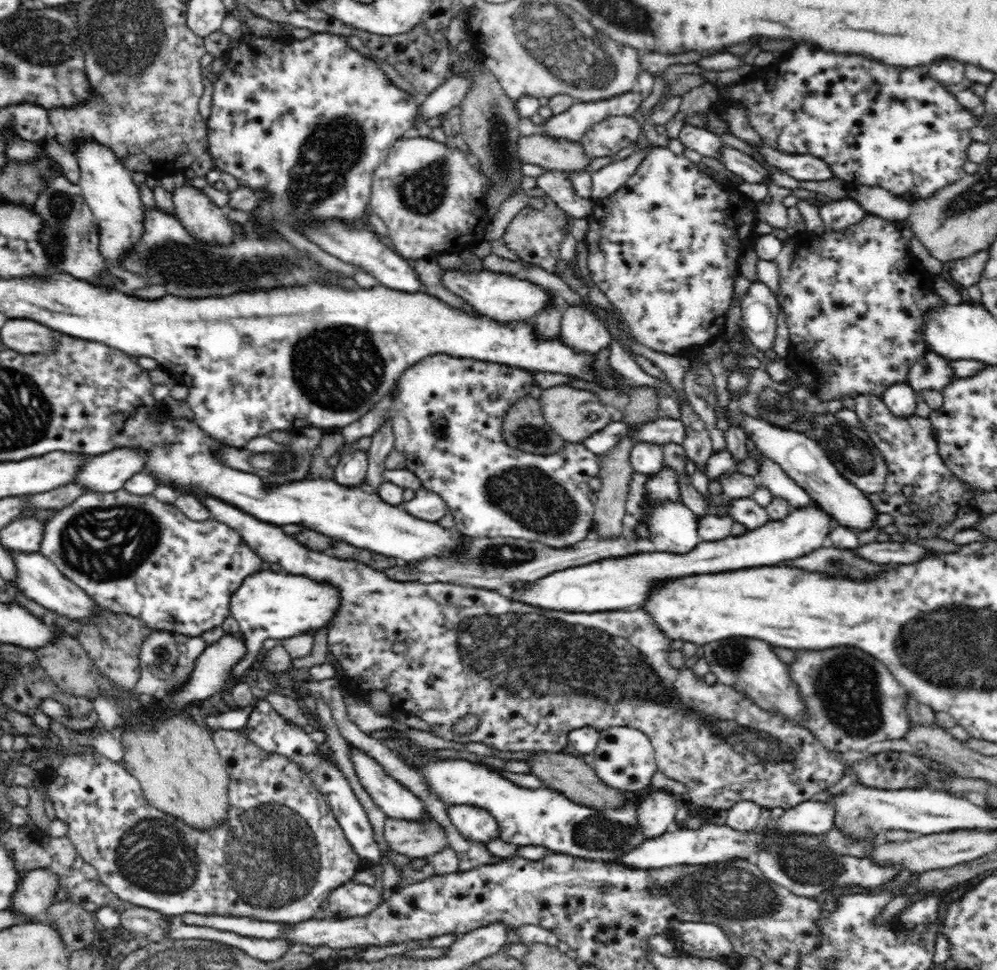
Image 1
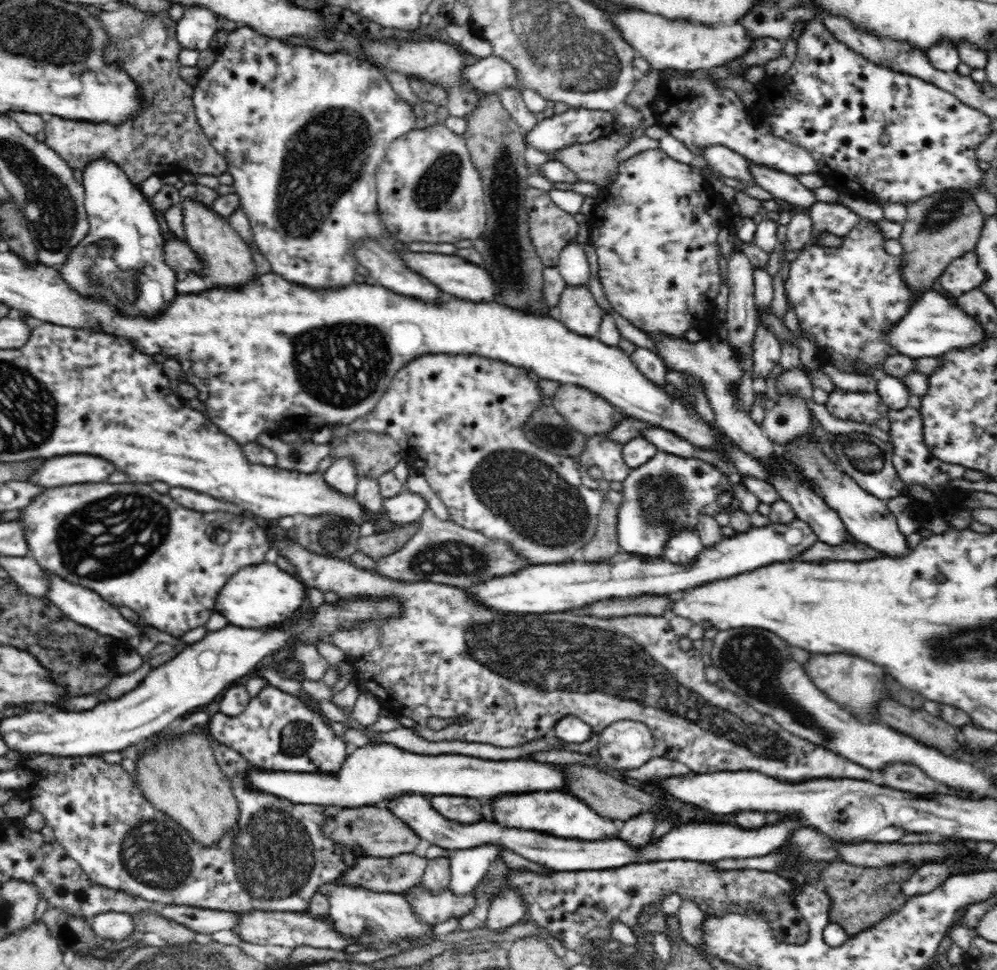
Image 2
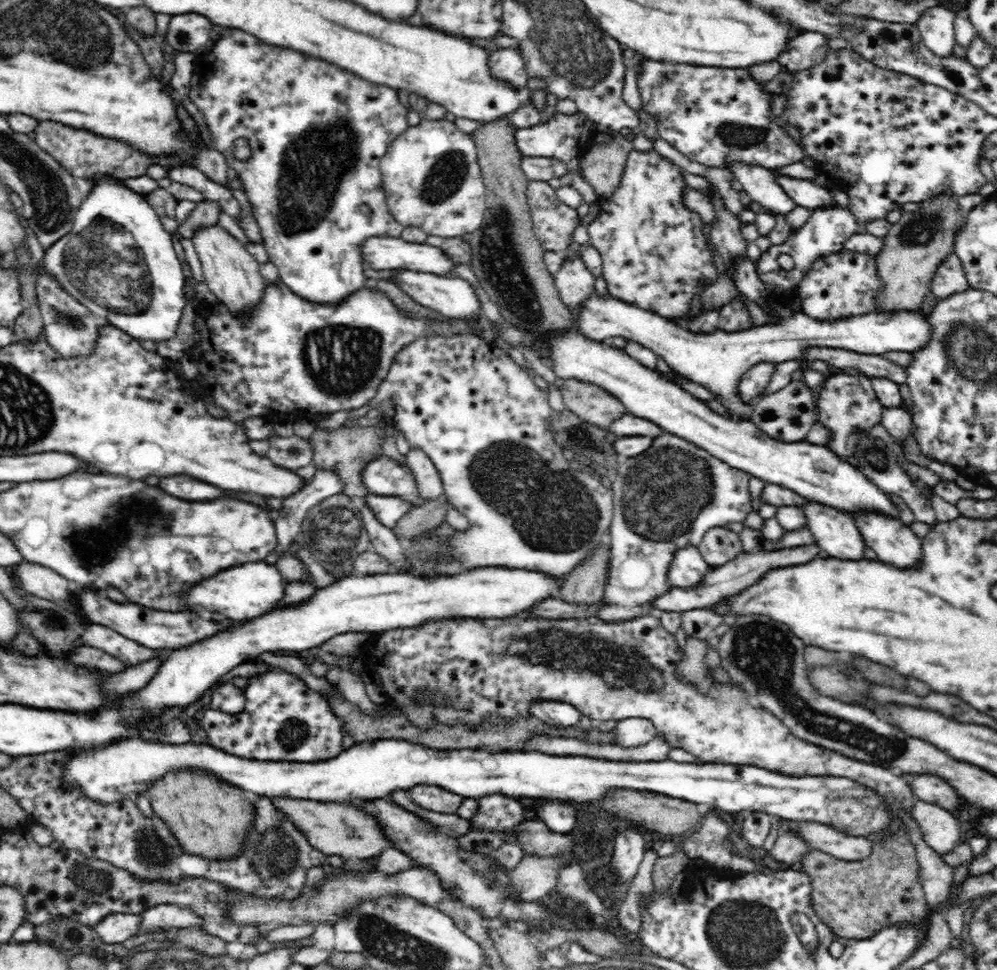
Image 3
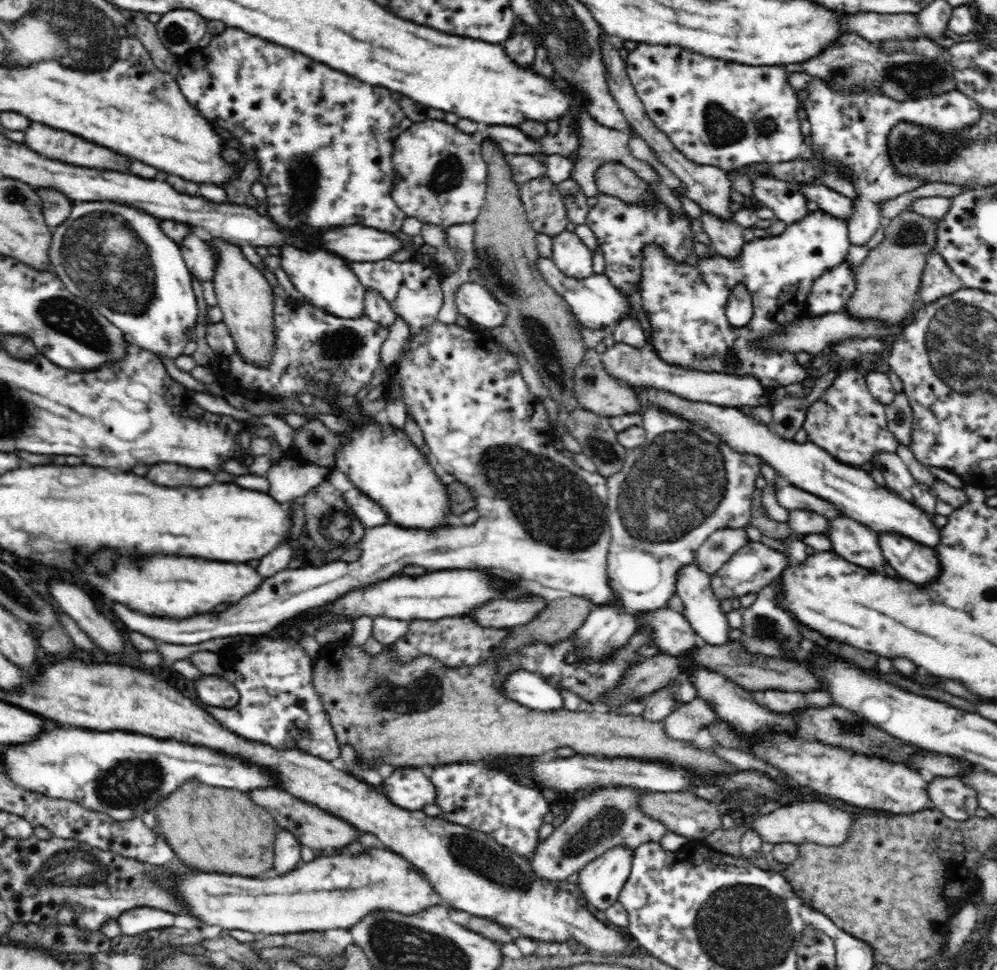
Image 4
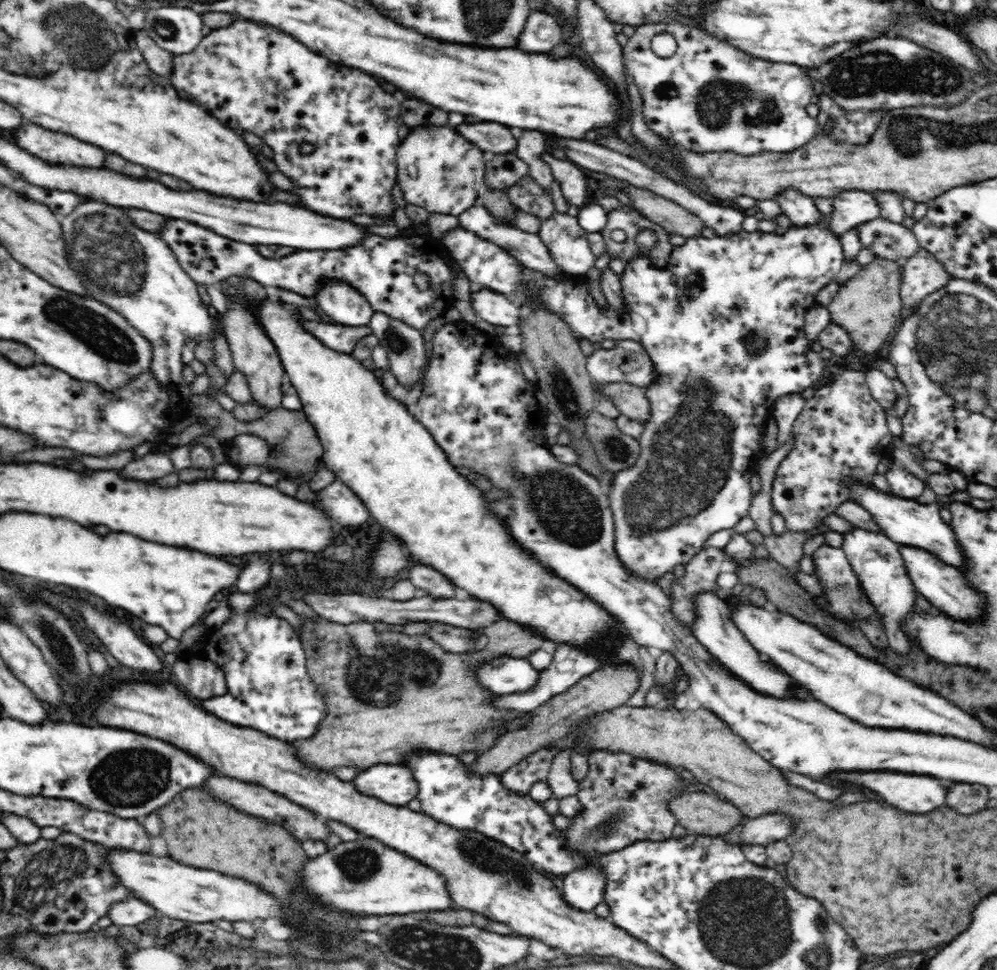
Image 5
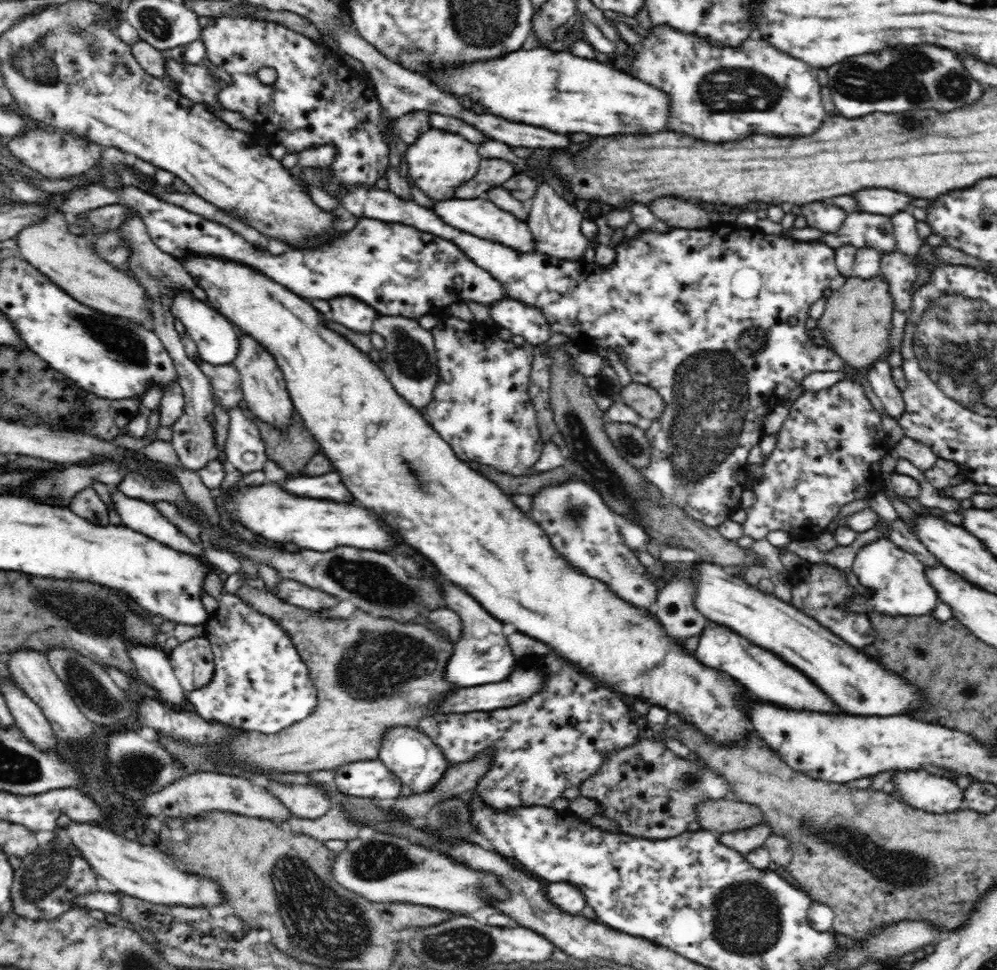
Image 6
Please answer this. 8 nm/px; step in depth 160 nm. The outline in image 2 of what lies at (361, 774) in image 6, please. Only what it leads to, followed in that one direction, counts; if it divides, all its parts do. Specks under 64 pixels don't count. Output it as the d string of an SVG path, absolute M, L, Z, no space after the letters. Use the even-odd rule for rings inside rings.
M432 795L432 807L444 818L460 824L474 824L484 820L482 815L483 802L466 796Z

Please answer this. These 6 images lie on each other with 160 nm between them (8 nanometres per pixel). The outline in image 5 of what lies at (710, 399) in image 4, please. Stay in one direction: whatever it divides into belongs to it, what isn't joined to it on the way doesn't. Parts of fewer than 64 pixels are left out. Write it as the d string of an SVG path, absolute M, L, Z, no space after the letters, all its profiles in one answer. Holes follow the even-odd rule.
M615 341L611 349L595 350L587 357L587 372L595 384L624 382L646 389L650 382L657 380L657 371L650 355L644 347L636 341Z

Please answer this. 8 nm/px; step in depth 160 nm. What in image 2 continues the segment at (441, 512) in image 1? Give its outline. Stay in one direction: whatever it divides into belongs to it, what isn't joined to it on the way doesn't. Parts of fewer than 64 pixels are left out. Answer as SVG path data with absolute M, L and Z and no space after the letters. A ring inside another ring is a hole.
M403 490L394 498L386 498L382 505L388 520L397 525L421 520L429 508L428 502L420 494L409 490Z

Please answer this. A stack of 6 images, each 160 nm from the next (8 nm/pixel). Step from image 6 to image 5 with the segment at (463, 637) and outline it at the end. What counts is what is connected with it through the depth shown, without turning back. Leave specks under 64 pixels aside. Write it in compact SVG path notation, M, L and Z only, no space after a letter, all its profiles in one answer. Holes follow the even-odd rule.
M416 562L408 574L408 579L418 590L426 590L432 597L447 599L454 596L455 584L430 565ZM500 656L476 666L474 673L480 685L494 694L520 694L536 686L540 671L534 669L528 659Z

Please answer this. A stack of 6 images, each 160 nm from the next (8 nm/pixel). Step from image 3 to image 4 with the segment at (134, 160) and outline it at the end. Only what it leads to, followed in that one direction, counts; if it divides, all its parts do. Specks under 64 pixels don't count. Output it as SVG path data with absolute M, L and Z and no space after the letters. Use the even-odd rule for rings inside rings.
M36 122L30 124L30 128L26 130L26 146L46 158L60 160L66 164L74 164L82 168L128 172L128 162L130 162L128 158L120 158L112 154L108 148L96 146L70 132L60 132L44 124L36 124Z

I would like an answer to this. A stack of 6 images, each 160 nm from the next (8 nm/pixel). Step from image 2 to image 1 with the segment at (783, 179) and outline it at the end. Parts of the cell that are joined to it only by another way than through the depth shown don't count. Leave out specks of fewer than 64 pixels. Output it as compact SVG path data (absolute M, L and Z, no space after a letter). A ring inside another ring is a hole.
M726 145L725 148L722 147L721 150L722 154L719 156L719 161L745 182L767 184L767 180L772 180L768 171L750 155L746 155L729 145Z

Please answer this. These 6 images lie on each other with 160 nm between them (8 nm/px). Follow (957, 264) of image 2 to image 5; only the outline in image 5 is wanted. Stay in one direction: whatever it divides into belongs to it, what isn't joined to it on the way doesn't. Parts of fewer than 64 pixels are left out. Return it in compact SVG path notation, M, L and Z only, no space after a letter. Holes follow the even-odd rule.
M923 247L904 260L902 266L900 298L904 307L916 309L926 296L944 288L951 278L943 265Z

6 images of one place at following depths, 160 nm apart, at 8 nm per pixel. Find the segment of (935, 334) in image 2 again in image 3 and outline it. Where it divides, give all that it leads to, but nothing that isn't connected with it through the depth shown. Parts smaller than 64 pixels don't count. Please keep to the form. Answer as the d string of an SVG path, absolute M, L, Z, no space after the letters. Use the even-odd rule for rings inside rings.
M594 292L584 303L578 312L577 329L586 335L586 338L595 341L607 341L614 336L622 336L627 340L633 340L642 346L653 350L662 360L668 363L674 373L689 379L696 384L711 390L718 402L728 410L728 416L736 420L751 420L753 407L740 399L738 384L742 376L748 370L761 362L786 362L786 360L802 359L803 350L806 347L828 347L846 349L869 355L884 355L886 352L914 352L919 351L928 344L930 340L930 321L928 317L920 311L890 311L870 314L860 314L860 316L848 316L840 320L816 320L806 313L794 312L787 319L781 318L778 324L765 324L752 326L749 329L738 332L716 331L708 334L696 334L690 332L686 327L669 321L667 318L658 316L656 313L644 311L642 308L632 304L622 303L610 297L610 294L598 295Z

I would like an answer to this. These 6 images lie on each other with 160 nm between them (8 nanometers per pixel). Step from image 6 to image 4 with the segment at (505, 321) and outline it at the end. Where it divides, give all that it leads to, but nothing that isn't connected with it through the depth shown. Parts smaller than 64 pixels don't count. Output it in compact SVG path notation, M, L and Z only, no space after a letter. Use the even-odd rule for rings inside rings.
M466 280L456 290L458 314L484 326L488 331L505 324L506 311L491 292L478 283Z

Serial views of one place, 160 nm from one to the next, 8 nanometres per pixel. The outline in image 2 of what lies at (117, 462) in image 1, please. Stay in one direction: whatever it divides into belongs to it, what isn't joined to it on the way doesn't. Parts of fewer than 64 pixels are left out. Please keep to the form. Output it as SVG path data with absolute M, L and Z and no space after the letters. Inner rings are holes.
M68 454L38 462L38 472L28 481L38 486L68 486L84 482L108 482L116 465L104 458L87 454Z

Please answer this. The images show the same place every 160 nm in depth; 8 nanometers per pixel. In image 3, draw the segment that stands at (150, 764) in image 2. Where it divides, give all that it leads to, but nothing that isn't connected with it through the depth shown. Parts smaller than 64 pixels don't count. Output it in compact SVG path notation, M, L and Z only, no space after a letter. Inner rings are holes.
M178 769L164 774L147 792L153 811L168 824L186 852L231 859L242 850L242 840L250 820L253 822L253 804L240 788L218 780L208 771Z

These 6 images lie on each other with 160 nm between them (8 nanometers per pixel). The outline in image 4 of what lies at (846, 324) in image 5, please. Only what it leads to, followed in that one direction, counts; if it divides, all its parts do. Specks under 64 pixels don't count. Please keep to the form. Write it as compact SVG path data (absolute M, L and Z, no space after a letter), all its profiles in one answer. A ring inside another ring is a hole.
M902 211L896 218L884 223L883 236L880 244L870 250L856 270L856 290L843 311L860 321L882 321L893 326L913 312L914 302L918 300L926 255L936 251L936 221L914 211Z

